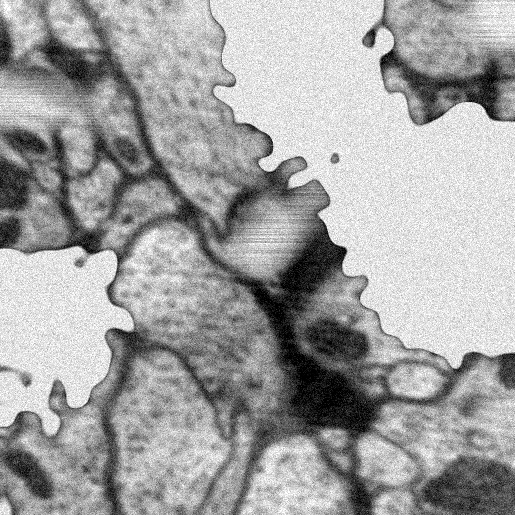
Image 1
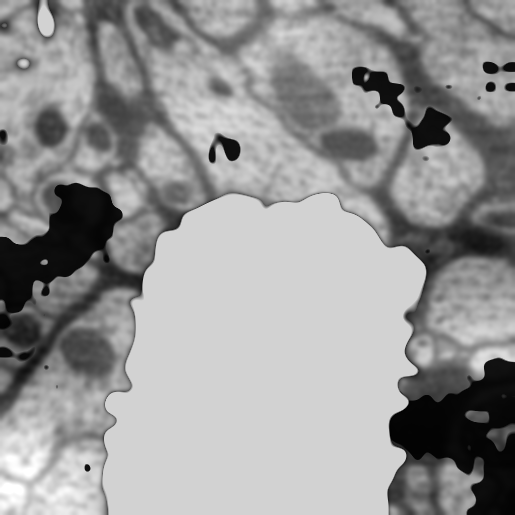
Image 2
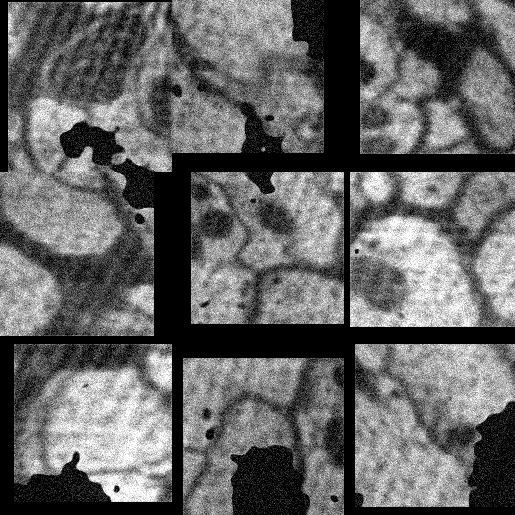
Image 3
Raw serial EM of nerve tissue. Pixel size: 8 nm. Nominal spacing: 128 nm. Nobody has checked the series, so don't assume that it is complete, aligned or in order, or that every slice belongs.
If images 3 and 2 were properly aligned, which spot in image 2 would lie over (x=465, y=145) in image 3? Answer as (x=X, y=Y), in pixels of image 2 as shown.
(x=164, y=217)

